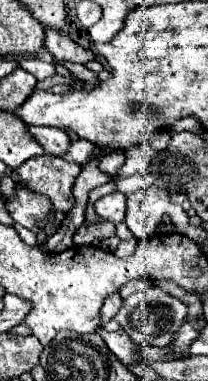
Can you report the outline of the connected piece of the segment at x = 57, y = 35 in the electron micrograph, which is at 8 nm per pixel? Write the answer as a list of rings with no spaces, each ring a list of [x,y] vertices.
[[[45,30],[45,46],[51,52],[55,62],[67,60],[67,62],[85,64],[85,62],[95,58],[95,54],[91,50],[81,48],[67,34],[61,34],[61,32],[55,32],[55,30]]]

